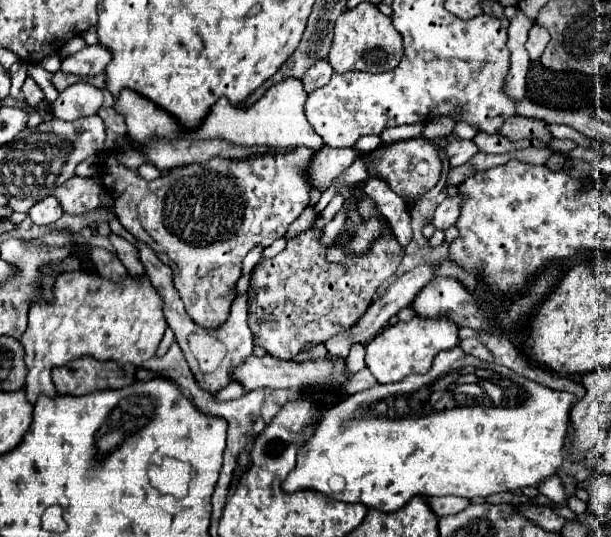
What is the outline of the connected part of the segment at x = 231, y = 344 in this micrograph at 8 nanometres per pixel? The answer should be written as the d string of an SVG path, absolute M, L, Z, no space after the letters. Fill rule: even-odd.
M135 240L137 242L137 250L139 250L139 258L141 258L141 264L145 266L145 272L151 280L151 284L161 292L163 296L163 312L165 312L165 318L167 318L167 324L169 328L175 332L175 340L177 344L181 346L183 354L185 354L185 360L189 362L189 368L193 370L195 374L195 380L199 382L199 386L203 386L205 390L209 392L219 392L221 388L225 388L229 382L231 382L231 374L235 368L243 366L245 360L249 356L253 356L253 336L251 336L251 330L247 326L247 298L237 298L231 306L231 314L229 314L229 320L225 324L221 324L219 328L201 328L197 326L185 312L185 306L181 302L181 296L179 292L175 290L175 284L173 284L173 270L163 264L155 250L151 250L149 244L141 242L141 240Z

